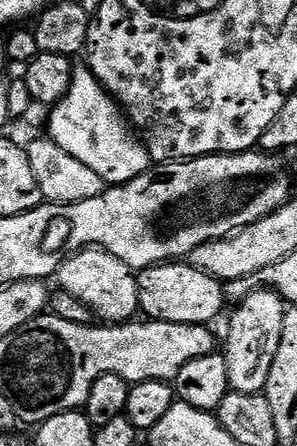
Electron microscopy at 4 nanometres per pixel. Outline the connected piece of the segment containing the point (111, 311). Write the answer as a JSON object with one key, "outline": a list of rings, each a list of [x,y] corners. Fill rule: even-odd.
{"outline":[[[100,248],[82,249],[79,253],[73,253],[70,257],[63,261],[62,266],[58,268],[56,281],[59,281],[61,292],[76,295],[76,299],[80,299],[80,303],[88,306],[93,314],[98,313],[103,322],[106,323],[129,323],[139,316],[138,308],[138,278],[135,270],[129,269],[124,263],[120,263],[120,259],[116,259],[116,255],[112,255],[108,251]]]}

